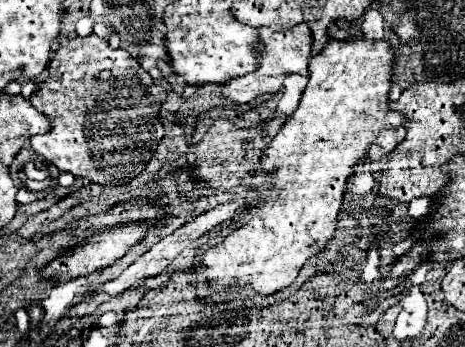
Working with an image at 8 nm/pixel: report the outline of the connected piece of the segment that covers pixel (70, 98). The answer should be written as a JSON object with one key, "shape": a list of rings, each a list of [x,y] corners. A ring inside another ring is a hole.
{"shape":[[[94,33],[88,37],[74,37],[68,41],[68,45],[62,45],[54,53],[48,69],[48,79],[40,83],[38,89],[30,95],[30,103],[48,117],[52,127],[48,133],[30,137],[30,147],[60,171],[68,171],[76,177],[84,177],[100,185],[124,185],[138,179],[138,174],[146,170],[146,162],[152,156],[150,152],[156,151],[154,147],[164,137],[160,105],[166,99],[166,89],[156,85],[150,73],[128,51],[110,49],[108,41]],[[106,69],[112,71],[112,77],[102,81],[100,73]]]}

